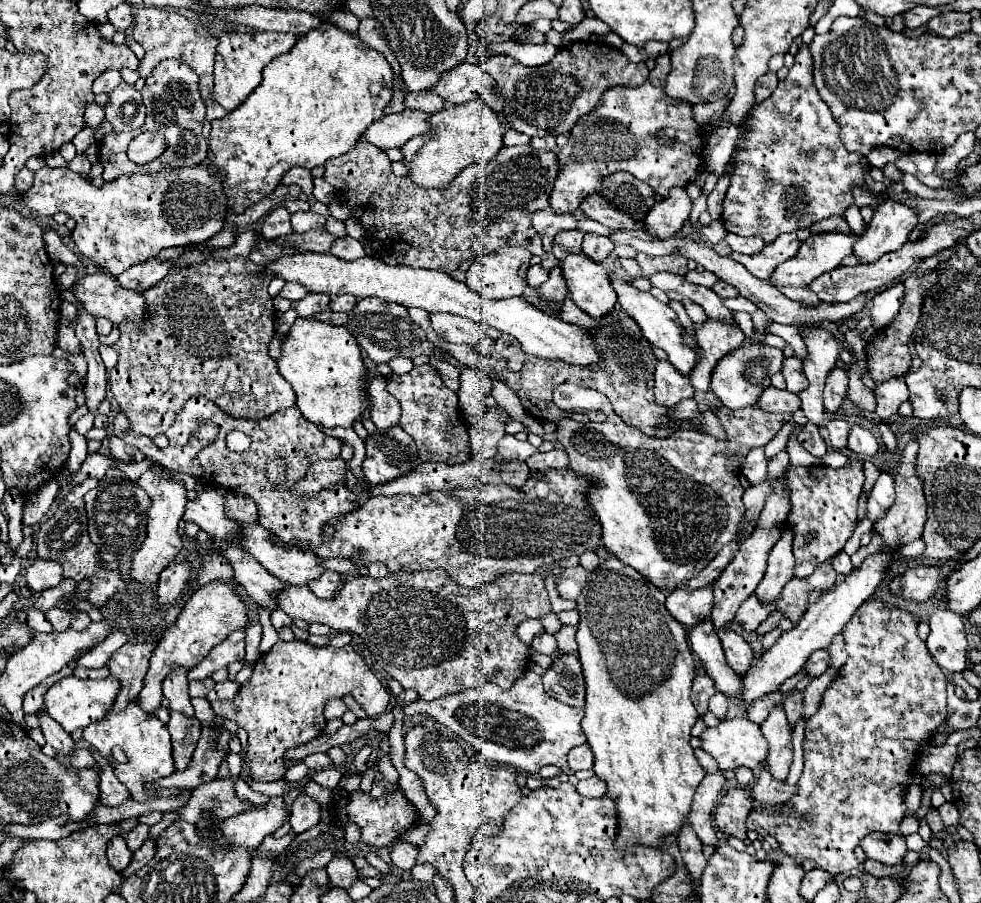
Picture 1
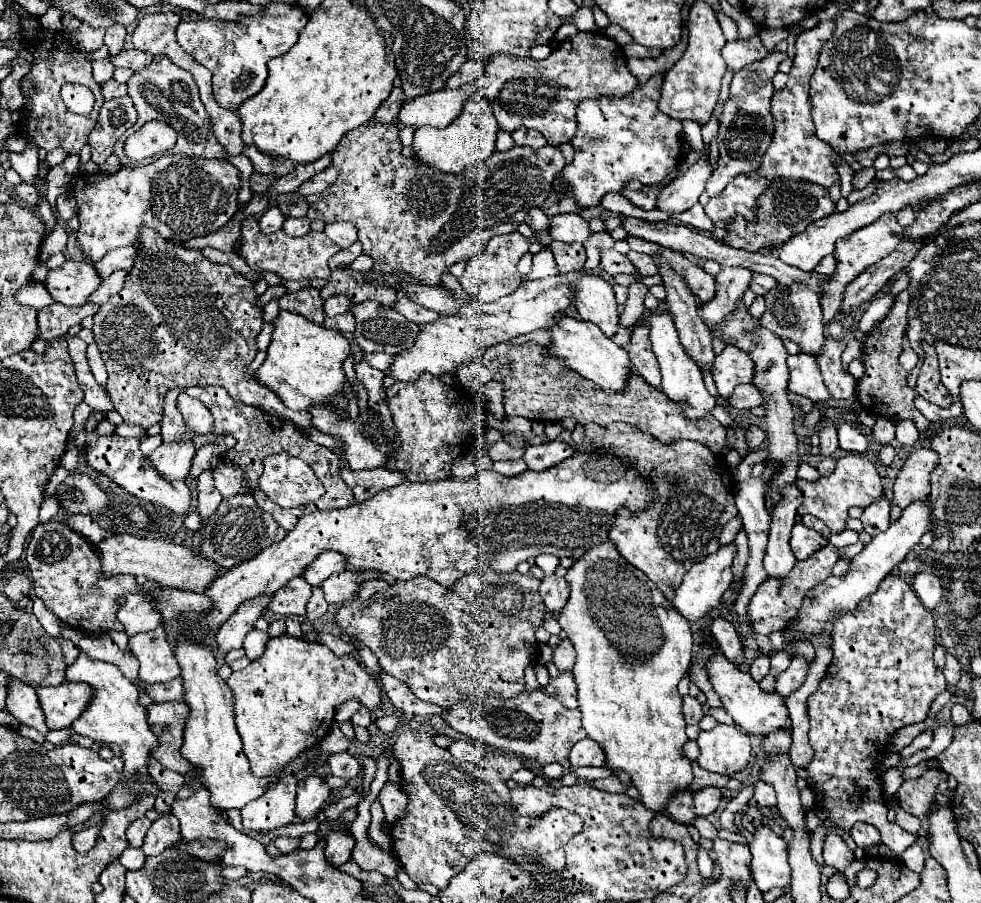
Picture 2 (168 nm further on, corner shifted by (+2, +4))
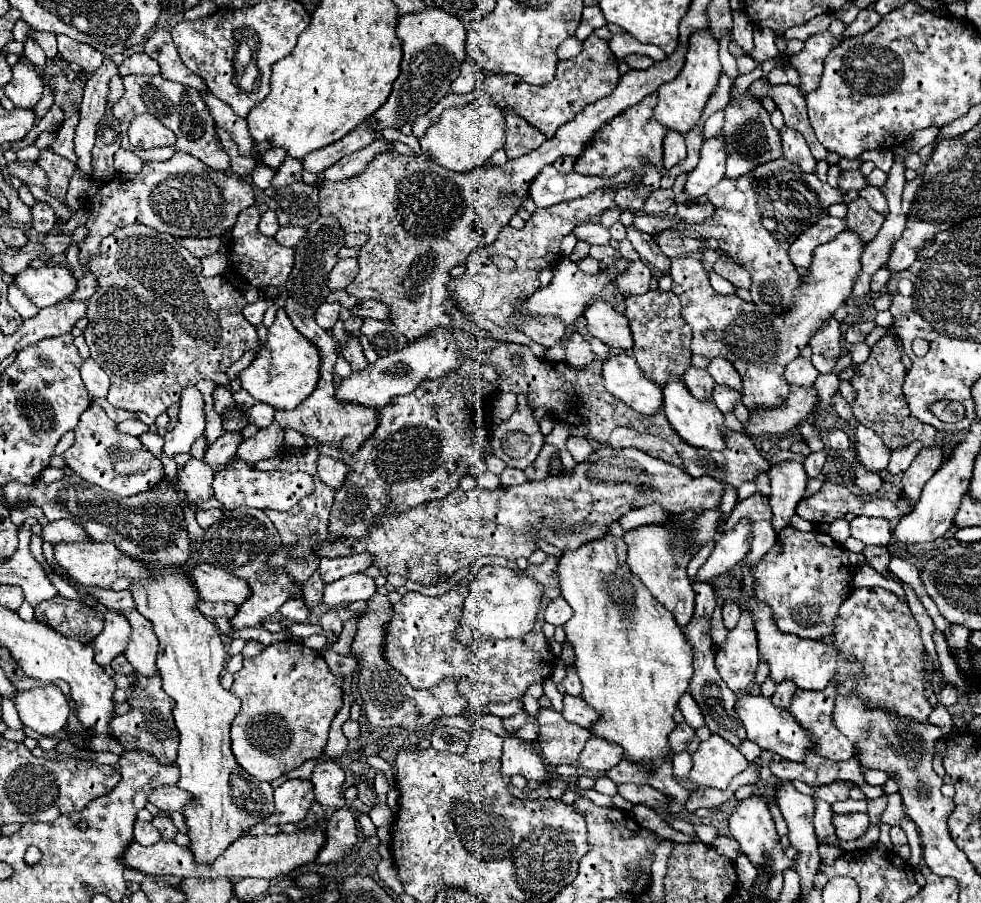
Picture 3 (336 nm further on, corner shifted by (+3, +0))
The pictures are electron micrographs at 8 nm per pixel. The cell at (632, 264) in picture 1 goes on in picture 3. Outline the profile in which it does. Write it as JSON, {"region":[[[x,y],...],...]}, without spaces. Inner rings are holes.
{"region":[[[624,239],[619,242],[619,251],[620,255],[630,261],[640,260],[640,257],[631,242],[628,239]]]}

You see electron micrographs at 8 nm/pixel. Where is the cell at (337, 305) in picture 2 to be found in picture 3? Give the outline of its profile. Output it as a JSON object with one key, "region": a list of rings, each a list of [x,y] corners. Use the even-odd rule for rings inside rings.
{"region":[[[326,302],[326,304],[320,304],[318,310],[316,310],[316,322],[318,322],[318,326],[322,326],[324,330],[330,330],[330,328],[338,322],[340,308],[342,308],[340,302]]]}

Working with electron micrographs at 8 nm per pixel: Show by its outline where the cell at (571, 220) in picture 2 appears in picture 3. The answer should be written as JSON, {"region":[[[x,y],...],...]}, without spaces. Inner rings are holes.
{"region":[[[592,222],[578,224],[574,228],[574,234],[580,242],[588,242],[588,244],[608,244],[610,240],[610,232],[600,224],[592,224]]]}

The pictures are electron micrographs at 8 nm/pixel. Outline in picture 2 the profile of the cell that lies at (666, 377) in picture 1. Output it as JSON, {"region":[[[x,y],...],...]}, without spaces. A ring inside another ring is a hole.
{"region":[[[661,300],[661,304],[657,306],[657,308],[645,308],[643,310],[643,314],[641,314],[641,318],[637,320],[637,324],[635,324],[635,328],[633,328],[633,334],[631,334],[631,342],[627,344],[627,352],[629,352],[629,358],[631,358],[631,364],[633,364],[633,368],[635,368],[635,372],[647,382],[647,384],[651,384],[651,386],[655,386],[655,388],[659,388],[661,386],[661,372],[659,372],[659,364],[657,364],[657,358],[655,358],[655,354],[653,354],[653,350],[651,350],[651,340],[649,340],[649,328],[647,328],[647,320],[651,318],[651,316],[655,316],[655,314],[669,314],[671,318],[673,318],[673,314],[671,314],[671,310],[665,306],[665,300]]]}

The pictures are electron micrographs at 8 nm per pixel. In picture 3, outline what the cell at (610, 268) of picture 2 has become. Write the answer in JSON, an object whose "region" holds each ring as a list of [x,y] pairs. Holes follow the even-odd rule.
{"region":[[[592,256],[582,258],[582,260],[578,262],[578,268],[580,268],[582,272],[588,272],[588,274],[598,274],[598,272],[602,270],[600,260],[596,260],[596,258],[592,258]]]}

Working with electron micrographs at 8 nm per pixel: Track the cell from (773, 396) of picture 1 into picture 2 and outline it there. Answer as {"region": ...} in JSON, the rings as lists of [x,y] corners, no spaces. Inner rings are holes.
{"region":[[[743,384],[733,390],[733,394],[727,398],[727,402],[729,402],[729,406],[733,406],[737,410],[749,410],[749,408],[763,404],[763,394],[759,394],[759,390],[755,390],[755,386]]]}

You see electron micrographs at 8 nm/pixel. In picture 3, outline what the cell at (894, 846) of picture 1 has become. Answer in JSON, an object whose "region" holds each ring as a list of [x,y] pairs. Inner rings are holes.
{"region":[[[852,812],[852,814],[834,814],[834,828],[840,840],[850,842],[856,840],[860,836],[866,834],[868,826],[870,826],[870,818],[868,814],[862,812]]]}

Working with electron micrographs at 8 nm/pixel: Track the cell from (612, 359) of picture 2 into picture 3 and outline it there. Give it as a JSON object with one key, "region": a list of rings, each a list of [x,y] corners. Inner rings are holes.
{"region":[[[618,354],[618,356],[612,356],[612,358],[604,360],[602,362],[602,382],[604,382],[604,388],[606,388],[608,394],[622,400],[624,404],[628,404],[630,408],[634,408],[640,414],[650,416],[656,410],[660,410],[660,406],[662,406],[662,388],[658,388],[648,378],[642,378],[642,372],[640,372],[634,356]]]}

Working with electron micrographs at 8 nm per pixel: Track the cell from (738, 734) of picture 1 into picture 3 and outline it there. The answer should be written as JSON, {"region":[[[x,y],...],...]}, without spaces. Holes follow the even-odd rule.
{"region":[[[712,734],[700,748],[692,754],[692,770],[688,780],[698,786],[712,786],[712,788],[728,788],[732,778],[748,768],[748,760],[742,752],[726,742],[722,736]]]}

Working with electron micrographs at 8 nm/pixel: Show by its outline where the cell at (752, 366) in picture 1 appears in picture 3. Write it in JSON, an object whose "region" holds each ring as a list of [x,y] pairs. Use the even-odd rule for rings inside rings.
{"region":[[[712,358],[708,364],[708,372],[716,380],[716,384],[724,384],[724,386],[730,386],[730,388],[742,392],[740,374],[738,374],[738,370],[734,370],[734,366],[726,358]]]}

